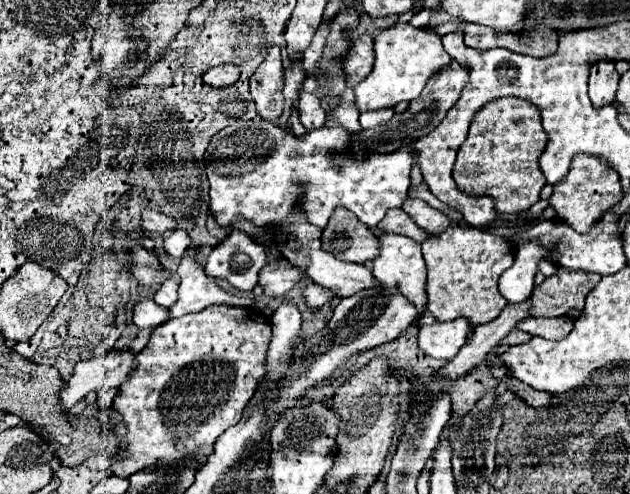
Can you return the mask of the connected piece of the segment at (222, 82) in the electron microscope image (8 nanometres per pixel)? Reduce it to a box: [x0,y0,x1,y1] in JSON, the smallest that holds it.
[203,64,239,86]

